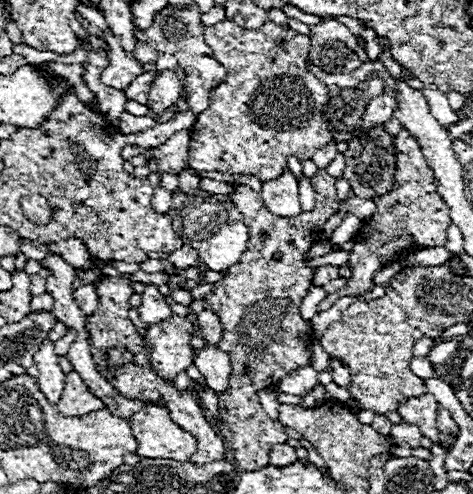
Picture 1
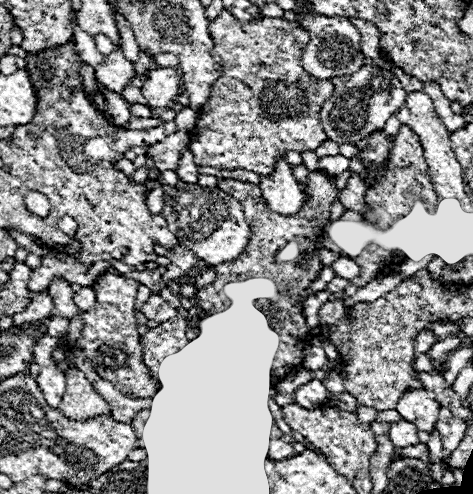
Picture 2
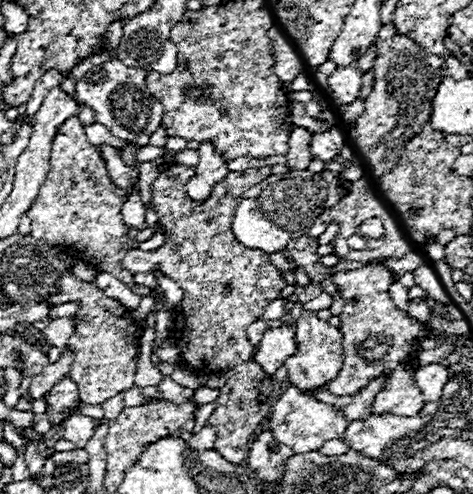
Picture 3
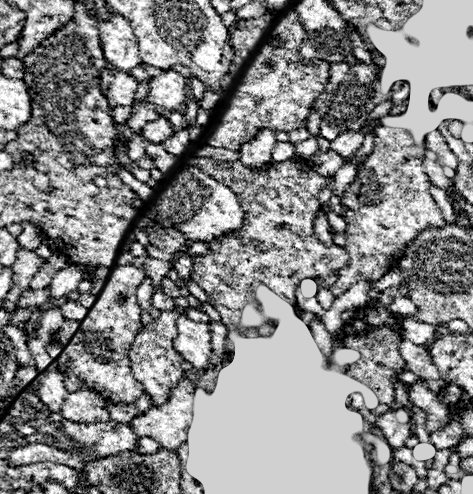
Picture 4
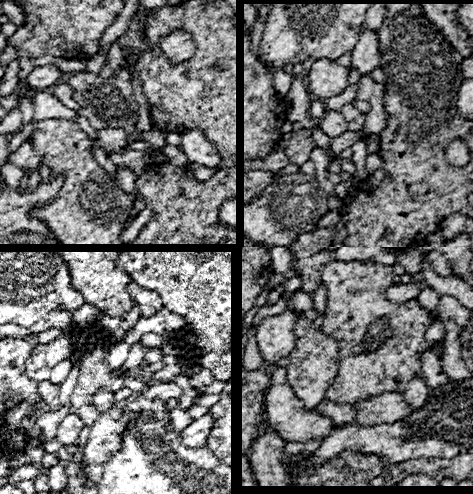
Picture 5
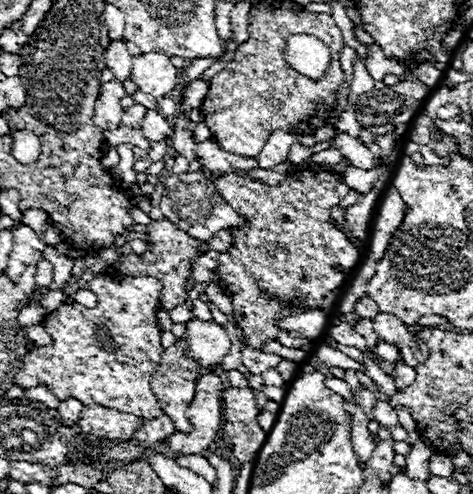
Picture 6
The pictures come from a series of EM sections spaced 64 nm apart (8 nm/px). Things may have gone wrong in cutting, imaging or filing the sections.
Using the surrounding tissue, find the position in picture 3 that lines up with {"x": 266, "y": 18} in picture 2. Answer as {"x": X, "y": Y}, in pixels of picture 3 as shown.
{"x": 217, "y": 12}

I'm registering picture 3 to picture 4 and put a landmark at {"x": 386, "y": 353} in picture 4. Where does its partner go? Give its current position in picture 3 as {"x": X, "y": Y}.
{"x": 91, "y": 351}

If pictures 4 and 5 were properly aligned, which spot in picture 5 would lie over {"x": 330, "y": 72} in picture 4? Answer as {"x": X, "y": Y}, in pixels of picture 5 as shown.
{"x": 131, "y": 76}

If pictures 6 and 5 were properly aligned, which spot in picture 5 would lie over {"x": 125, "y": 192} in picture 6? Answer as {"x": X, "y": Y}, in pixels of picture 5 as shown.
{"x": 361, "y": 192}

